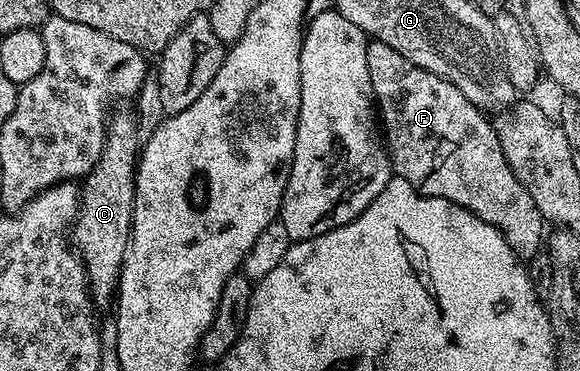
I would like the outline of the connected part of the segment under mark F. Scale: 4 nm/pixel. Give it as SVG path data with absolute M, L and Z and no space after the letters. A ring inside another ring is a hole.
M369 39L366 67L370 69L370 86L382 121L382 132L386 137L393 173L406 178L406 182L410 182L410 186L417 188L423 196L448 200L455 207L470 210L472 215L482 218L482 222L490 222L492 229L506 238L517 256L531 258L537 255L546 236L546 221L538 206L534 206L534 198L530 198L526 186L522 186L514 170L510 170L510 162L506 162L506 154L502 154L493 121L475 108L466 94L458 90L458 86L402 58L402 54L386 46L386 42Z

